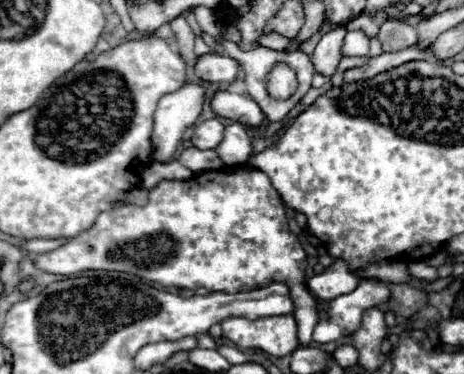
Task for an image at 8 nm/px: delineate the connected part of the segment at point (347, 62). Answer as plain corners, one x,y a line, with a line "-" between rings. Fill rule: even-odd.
343,57
337,65
339,71
347,71
347,69
353,69
353,67
361,67
367,63
367,57

